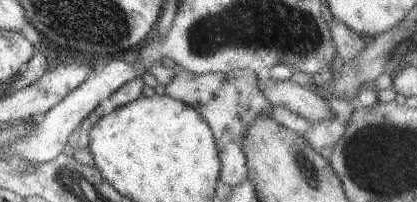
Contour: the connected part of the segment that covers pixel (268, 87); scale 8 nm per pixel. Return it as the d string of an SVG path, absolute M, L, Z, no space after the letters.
M261 78L257 84L261 94L278 112L305 117L313 123L334 116L328 102L305 85Z

